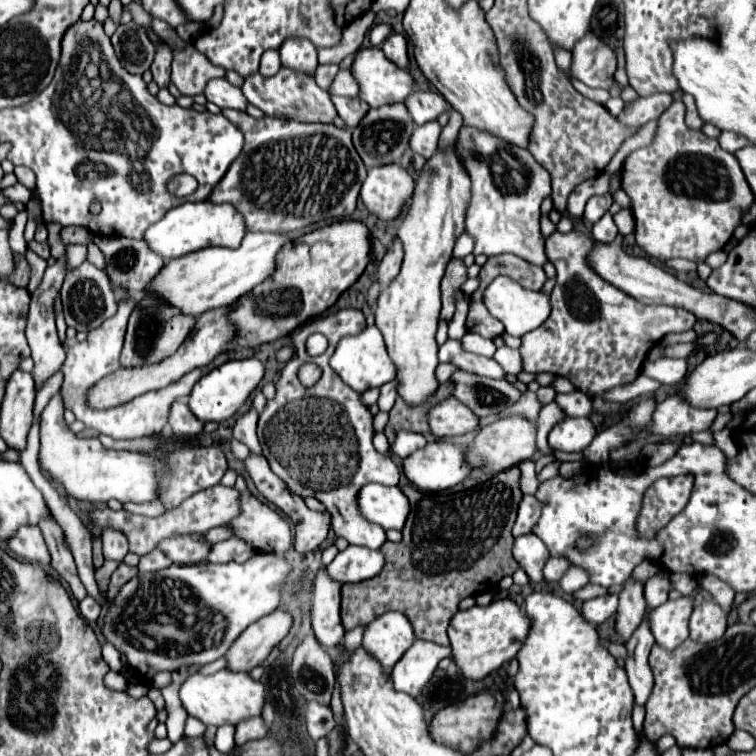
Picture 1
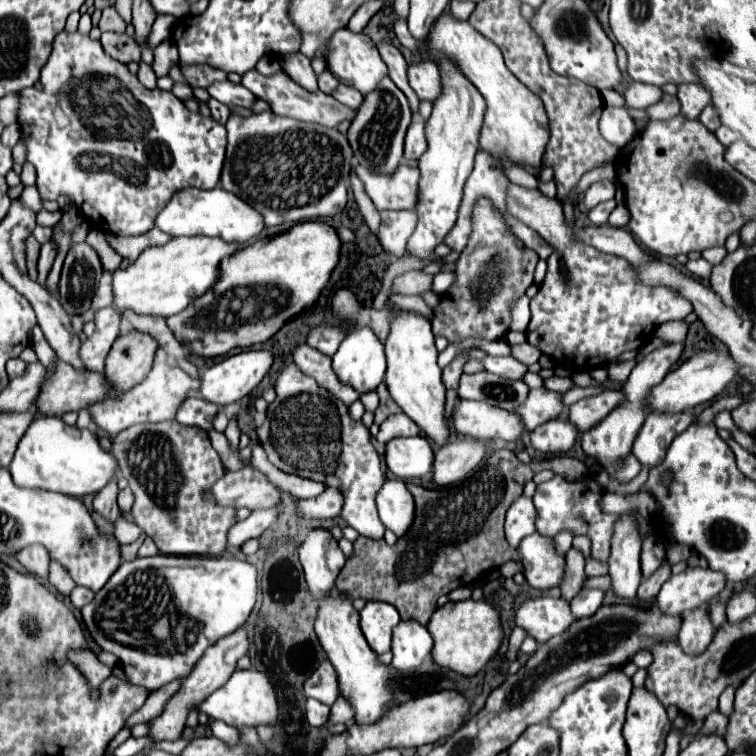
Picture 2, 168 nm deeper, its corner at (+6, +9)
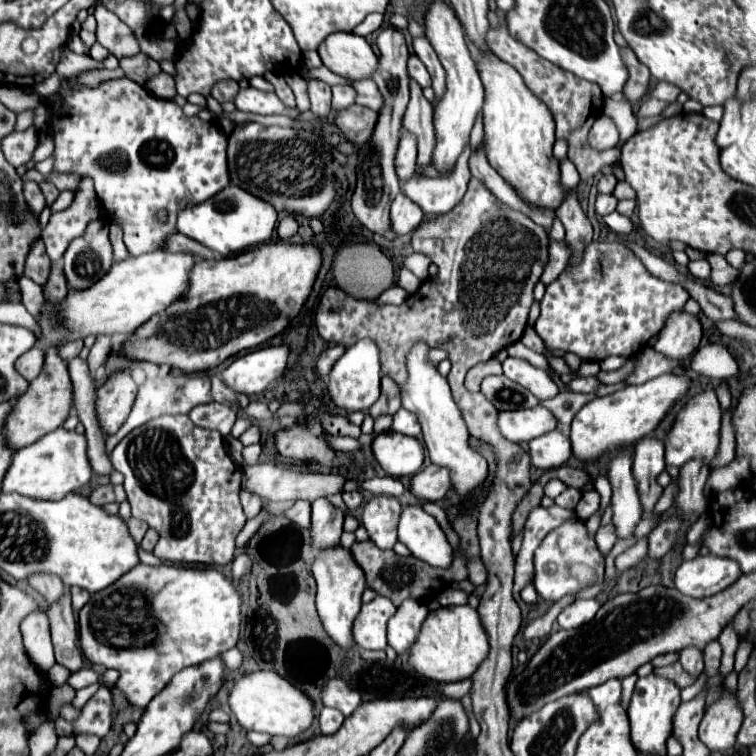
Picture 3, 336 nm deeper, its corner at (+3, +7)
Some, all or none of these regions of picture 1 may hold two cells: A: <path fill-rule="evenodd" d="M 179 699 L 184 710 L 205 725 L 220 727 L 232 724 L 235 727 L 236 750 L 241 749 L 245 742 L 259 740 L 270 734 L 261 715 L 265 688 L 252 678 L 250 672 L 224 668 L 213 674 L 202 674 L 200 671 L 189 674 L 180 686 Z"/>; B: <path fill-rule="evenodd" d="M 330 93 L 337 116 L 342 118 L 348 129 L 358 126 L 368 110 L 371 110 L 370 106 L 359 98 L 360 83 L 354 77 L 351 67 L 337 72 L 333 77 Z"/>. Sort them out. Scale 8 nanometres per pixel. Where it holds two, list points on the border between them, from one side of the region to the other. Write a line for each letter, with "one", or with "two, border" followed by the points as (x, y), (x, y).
A: two, border (260, 715), (254, 714), (243, 718), (234, 726)
B: two, border (331, 94), (336, 93), (343, 96), (358, 97)

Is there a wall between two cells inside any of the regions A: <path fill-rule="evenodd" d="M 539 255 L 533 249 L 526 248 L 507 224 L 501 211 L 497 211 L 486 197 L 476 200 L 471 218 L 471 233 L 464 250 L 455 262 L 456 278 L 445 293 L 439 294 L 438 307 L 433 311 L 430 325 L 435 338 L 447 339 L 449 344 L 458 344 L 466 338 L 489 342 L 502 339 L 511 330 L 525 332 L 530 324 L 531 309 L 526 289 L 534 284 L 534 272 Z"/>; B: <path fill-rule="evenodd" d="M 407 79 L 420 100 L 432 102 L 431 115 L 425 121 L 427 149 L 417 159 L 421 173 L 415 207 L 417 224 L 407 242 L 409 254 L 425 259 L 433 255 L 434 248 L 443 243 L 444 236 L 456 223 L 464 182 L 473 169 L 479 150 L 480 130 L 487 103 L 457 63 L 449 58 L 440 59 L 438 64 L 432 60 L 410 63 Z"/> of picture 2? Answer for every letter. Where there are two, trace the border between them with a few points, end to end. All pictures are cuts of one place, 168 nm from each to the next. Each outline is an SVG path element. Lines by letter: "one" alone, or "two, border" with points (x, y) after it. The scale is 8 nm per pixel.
A: two, border (524, 295), (510, 307), (511, 329)
B: two, border (437, 64), (440, 77), (440, 92), (433, 102)

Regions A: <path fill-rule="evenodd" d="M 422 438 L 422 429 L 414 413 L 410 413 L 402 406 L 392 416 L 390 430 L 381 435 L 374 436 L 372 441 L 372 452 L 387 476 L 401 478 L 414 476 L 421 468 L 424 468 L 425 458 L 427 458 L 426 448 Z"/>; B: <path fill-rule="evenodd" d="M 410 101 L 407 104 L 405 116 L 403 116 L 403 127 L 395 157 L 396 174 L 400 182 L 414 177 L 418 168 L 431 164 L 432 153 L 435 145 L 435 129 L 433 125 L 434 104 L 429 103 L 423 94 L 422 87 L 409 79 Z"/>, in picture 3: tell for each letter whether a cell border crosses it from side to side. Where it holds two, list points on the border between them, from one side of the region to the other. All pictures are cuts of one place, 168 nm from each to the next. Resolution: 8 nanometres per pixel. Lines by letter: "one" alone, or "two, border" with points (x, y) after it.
A: two, border (390, 431), (401, 432), (420, 439)
B: two, border (404, 130), (408, 130), (415, 136), (417, 142), (415, 164), (418, 167)

